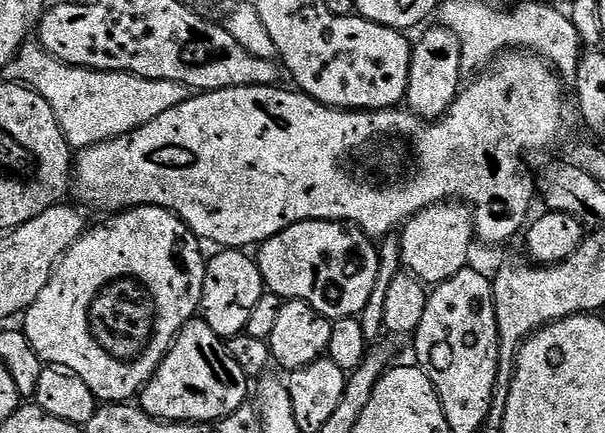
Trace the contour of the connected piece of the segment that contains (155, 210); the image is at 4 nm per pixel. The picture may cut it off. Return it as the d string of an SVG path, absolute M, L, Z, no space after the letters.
M131 207L121 213L110 217L107 223L102 223L99 227L91 226L85 235L70 247L70 251L63 257L61 263L54 268L54 275L44 285L44 290L36 301L24 313L24 330L32 349L42 359L43 364L51 367L62 367L66 371L76 373L88 389L103 404L125 403L133 400L141 392L146 383L156 373L156 369L162 363L162 358L170 351L170 346L174 343L174 338L182 332L182 326L190 319L199 314L202 306L202 286L204 285L204 273L208 262L207 256L202 256L203 244L197 235L187 227L183 219L179 219L173 211L166 211L162 207Z

